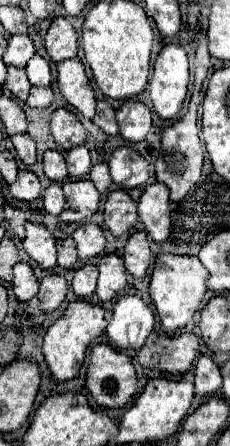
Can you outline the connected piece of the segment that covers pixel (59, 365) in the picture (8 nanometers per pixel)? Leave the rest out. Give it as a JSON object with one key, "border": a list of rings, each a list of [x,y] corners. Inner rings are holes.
{"border":[[[80,300],[68,304],[66,312],[48,328],[48,332],[44,336],[44,344],[42,344],[42,352],[46,358],[48,370],[56,382],[66,382],[80,374],[84,356],[86,356],[86,348],[104,334],[110,318],[112,318],[112,310],[108,310],[104,306],[92,306],[92,304],[80,302]]]}

